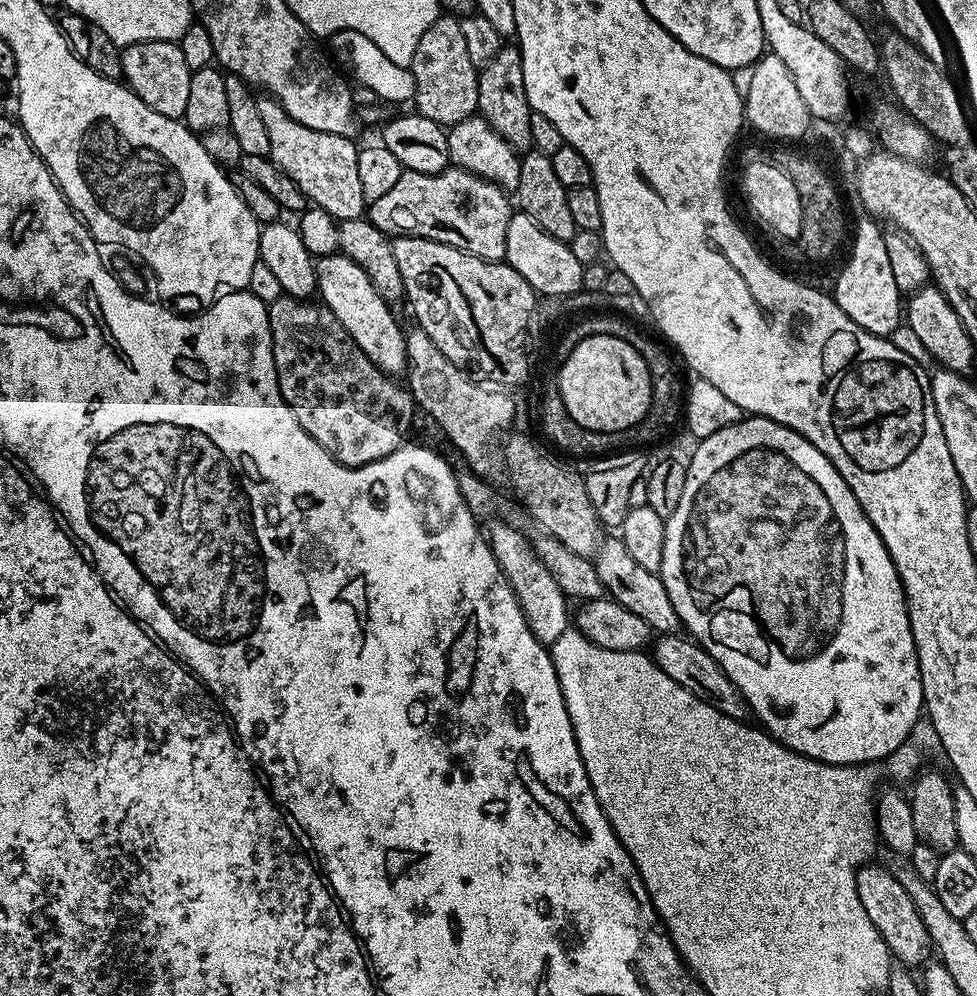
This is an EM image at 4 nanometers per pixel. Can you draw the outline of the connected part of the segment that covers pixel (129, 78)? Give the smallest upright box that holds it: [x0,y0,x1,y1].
[120,40,192,120]

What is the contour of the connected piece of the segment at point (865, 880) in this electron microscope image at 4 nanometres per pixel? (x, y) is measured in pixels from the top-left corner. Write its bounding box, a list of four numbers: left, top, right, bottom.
[856,866,930,965]

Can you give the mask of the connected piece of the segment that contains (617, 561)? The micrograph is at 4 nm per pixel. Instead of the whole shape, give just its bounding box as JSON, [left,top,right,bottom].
[594,538,681,634]

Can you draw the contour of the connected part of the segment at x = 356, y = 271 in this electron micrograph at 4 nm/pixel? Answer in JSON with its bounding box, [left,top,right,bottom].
[316,254,408,374]

